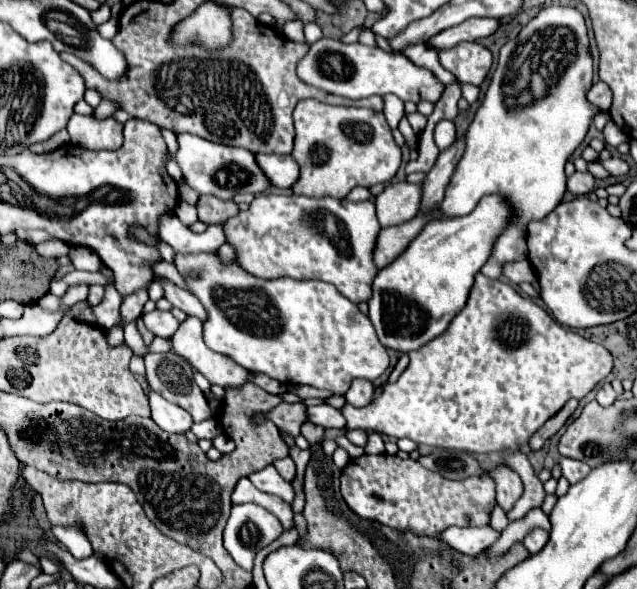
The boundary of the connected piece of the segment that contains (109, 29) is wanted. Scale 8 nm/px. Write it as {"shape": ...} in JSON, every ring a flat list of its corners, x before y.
{"shape":[[111,17,109,21,98,25,97,29,102,37,111,40,118,31,118,18]]}

